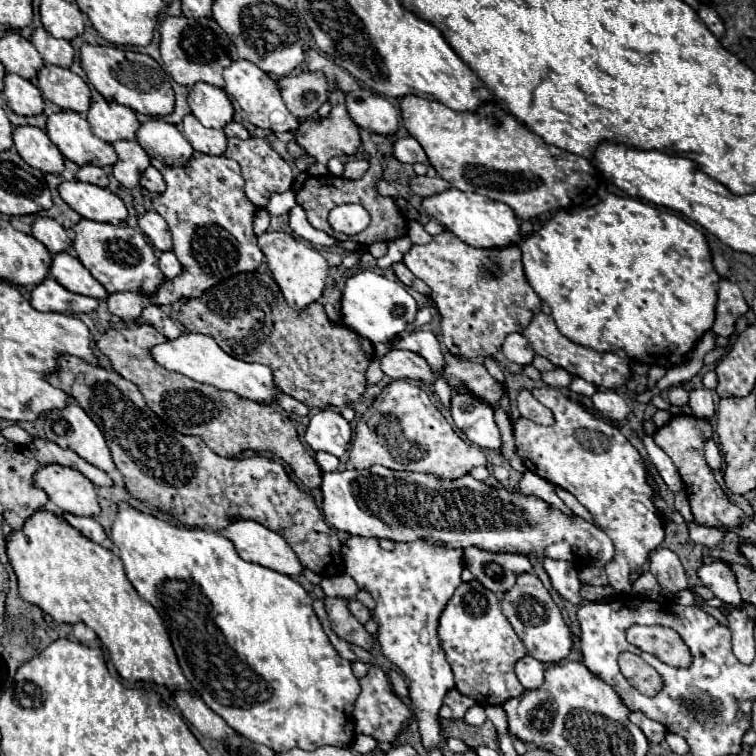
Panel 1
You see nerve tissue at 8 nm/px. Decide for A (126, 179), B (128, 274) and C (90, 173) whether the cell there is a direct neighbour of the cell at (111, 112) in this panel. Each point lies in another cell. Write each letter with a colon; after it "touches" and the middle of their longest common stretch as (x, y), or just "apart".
A: touches (123, 138)
B: apart
C: apart

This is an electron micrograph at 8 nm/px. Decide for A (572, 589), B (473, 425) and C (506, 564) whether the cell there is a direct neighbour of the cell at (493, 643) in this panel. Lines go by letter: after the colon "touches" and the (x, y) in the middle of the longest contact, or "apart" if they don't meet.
A: apart
B: apart
C: touches (485, 587)

